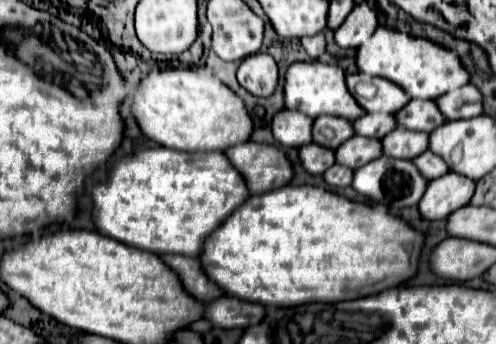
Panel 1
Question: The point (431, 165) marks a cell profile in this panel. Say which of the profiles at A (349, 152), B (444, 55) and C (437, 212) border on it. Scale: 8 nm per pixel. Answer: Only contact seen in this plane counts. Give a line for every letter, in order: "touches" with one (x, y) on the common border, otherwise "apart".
A: apart
B: apart
C: touches (438, 177)

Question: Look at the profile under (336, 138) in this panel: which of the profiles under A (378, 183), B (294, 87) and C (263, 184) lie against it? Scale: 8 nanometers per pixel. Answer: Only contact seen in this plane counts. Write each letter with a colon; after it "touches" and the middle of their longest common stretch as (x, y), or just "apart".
A: apart
B: touches (334, 115)
C: apart

